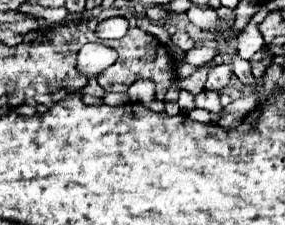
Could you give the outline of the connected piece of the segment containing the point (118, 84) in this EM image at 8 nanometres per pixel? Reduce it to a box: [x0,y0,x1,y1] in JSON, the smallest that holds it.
[97,16,175,100]

